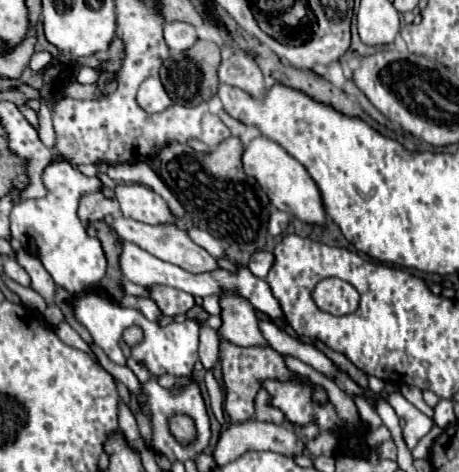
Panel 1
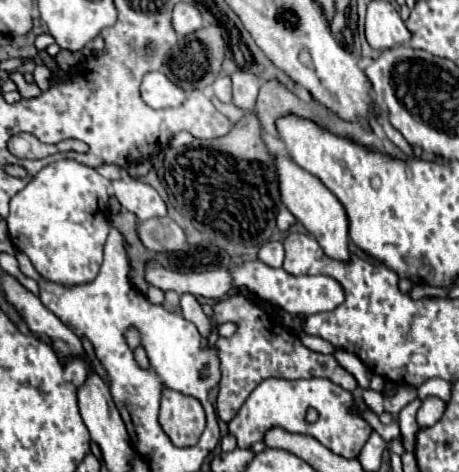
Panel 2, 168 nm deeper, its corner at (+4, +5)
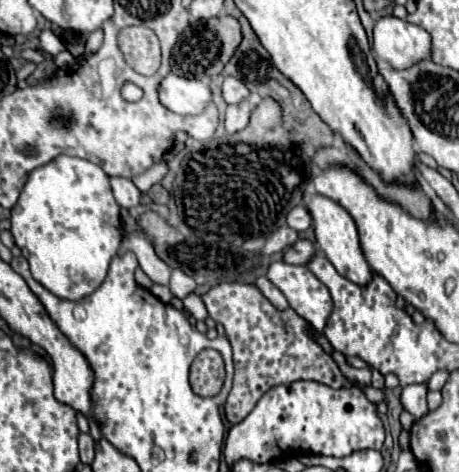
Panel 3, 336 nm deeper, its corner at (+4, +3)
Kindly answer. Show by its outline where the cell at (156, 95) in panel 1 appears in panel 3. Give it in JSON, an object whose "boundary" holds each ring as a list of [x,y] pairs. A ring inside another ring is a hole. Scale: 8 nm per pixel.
{"boundary":[[[168,73],[158,85],[160,103],[178,115],[198,115],[212,99],[210,89],[202,81],[190,81]]]}

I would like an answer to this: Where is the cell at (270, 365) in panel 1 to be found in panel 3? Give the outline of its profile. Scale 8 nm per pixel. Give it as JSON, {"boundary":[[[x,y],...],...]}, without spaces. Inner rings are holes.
{"boundary":[[[220,283],[212,287],[202,299],[208,315],[216,323],[224,325],[232,345],[234,383],[224,403],[224,415],[230,423],[240,423],[254,409],[258,399],[274,385],[286,385],[300,379],[312,379],[332,389],[352,385],[342,375],[336,361],[310,337],[308,323],[292,309],[274,309],[258,287],[242,283]]]}

